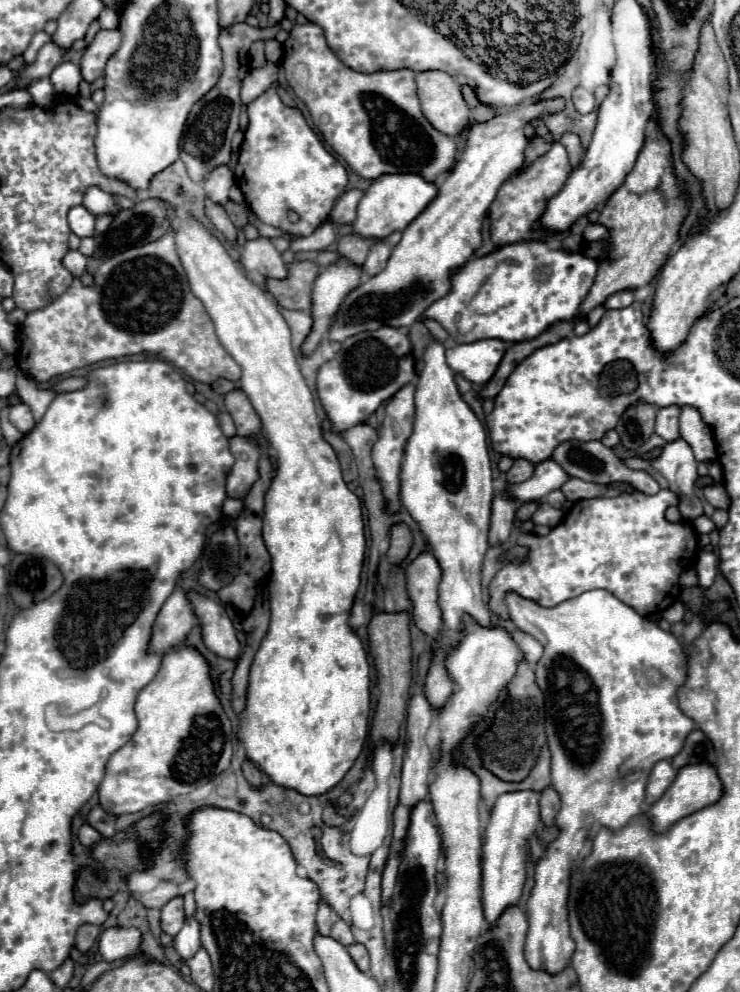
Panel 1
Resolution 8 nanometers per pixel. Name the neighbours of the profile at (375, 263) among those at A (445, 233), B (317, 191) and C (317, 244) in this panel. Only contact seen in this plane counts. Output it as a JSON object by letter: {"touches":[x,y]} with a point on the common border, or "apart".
{"A":{"touches":[384,268]},"B":"apart","C":"apart"}

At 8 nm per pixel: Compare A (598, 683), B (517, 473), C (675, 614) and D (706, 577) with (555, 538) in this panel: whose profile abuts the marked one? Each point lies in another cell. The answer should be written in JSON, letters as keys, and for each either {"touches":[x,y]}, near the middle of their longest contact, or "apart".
{"A":{"touches":[570,598]},"B":"apart","C":{"touches":[669,606]},"D":{"touches":[697,558]}}

